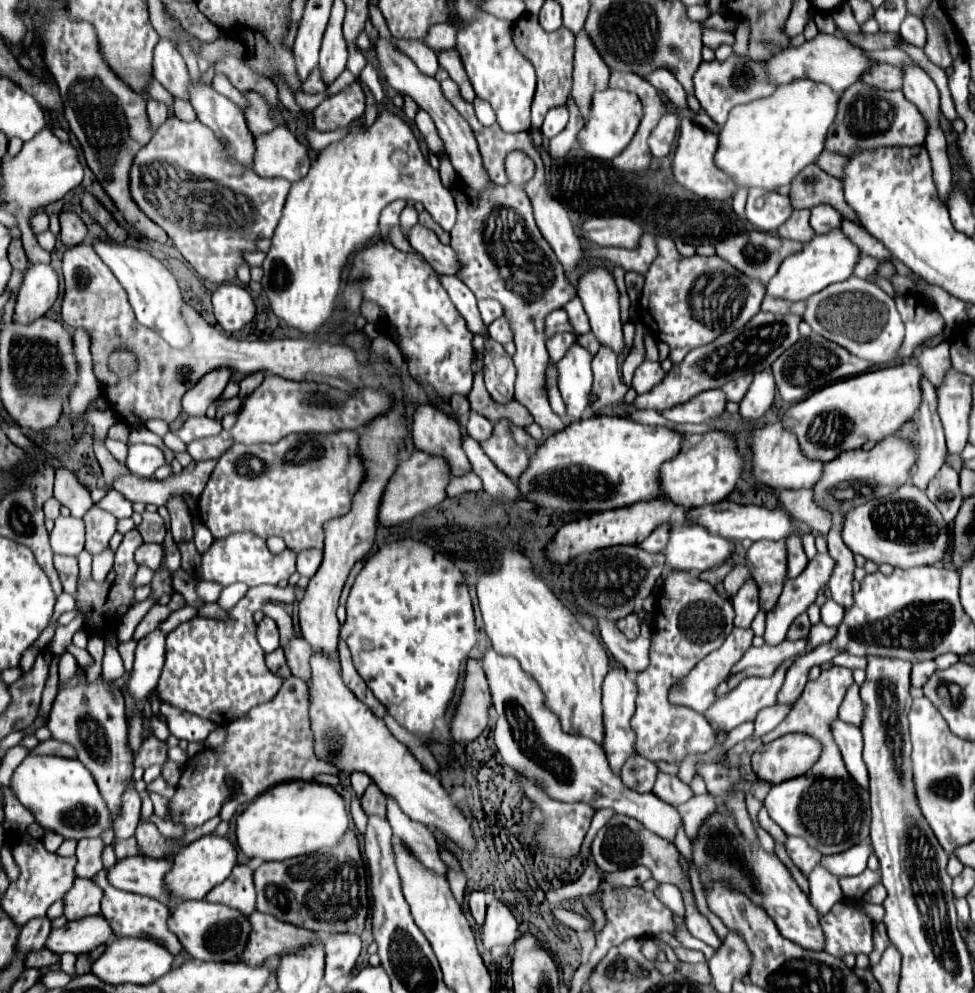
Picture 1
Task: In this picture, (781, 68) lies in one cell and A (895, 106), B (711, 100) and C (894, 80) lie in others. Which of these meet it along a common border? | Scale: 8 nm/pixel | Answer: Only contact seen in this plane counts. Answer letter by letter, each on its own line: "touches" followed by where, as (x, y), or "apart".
A: touches (849, 86)
B: touches (765, 76)
C: touches (865, 70)

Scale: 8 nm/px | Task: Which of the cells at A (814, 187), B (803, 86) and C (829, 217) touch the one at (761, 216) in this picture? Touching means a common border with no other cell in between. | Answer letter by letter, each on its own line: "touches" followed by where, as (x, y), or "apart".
A: touches (789, 202)
B: touches (762, 188)
C: apart

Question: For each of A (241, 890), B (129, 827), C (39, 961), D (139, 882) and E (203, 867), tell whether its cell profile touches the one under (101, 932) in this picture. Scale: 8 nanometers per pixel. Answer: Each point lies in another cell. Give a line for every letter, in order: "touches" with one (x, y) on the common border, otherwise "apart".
A: apart
B: apart
C: touches (52, 951)
D: apart
E: apart

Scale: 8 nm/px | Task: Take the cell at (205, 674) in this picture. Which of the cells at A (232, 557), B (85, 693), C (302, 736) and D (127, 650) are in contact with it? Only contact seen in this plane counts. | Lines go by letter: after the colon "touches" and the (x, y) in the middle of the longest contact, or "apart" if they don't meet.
A: touches (263, 584)
B: apart
C: touches (258, 705)
D: apart

